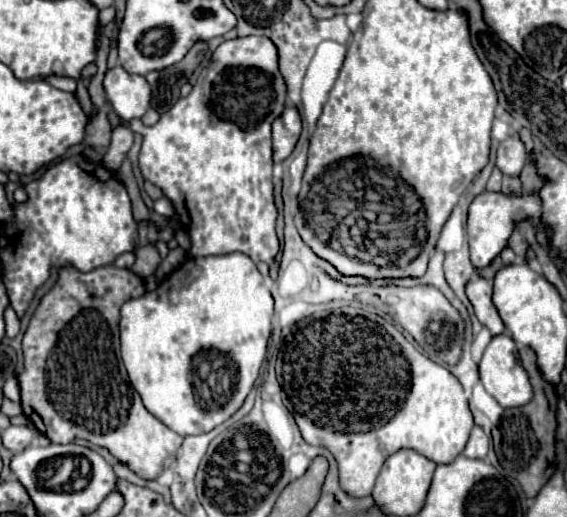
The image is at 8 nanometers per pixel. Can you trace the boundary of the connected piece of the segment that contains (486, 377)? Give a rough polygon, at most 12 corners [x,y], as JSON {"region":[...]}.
{"region":[[509,335],[487,345],[479,375],[505,409],[523,407],[533,389]]}

